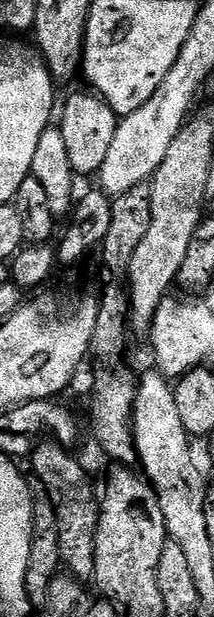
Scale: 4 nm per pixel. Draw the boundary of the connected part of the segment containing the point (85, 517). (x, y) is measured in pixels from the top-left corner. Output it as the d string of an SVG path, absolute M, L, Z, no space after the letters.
M47 438L34 447L29 461L36 476L47 488L53 502L53 515L59 532L61 563L72 577L87 582L92 579L95 566L95 536L101 515L100 499L82 464L66 447L53 438Z

